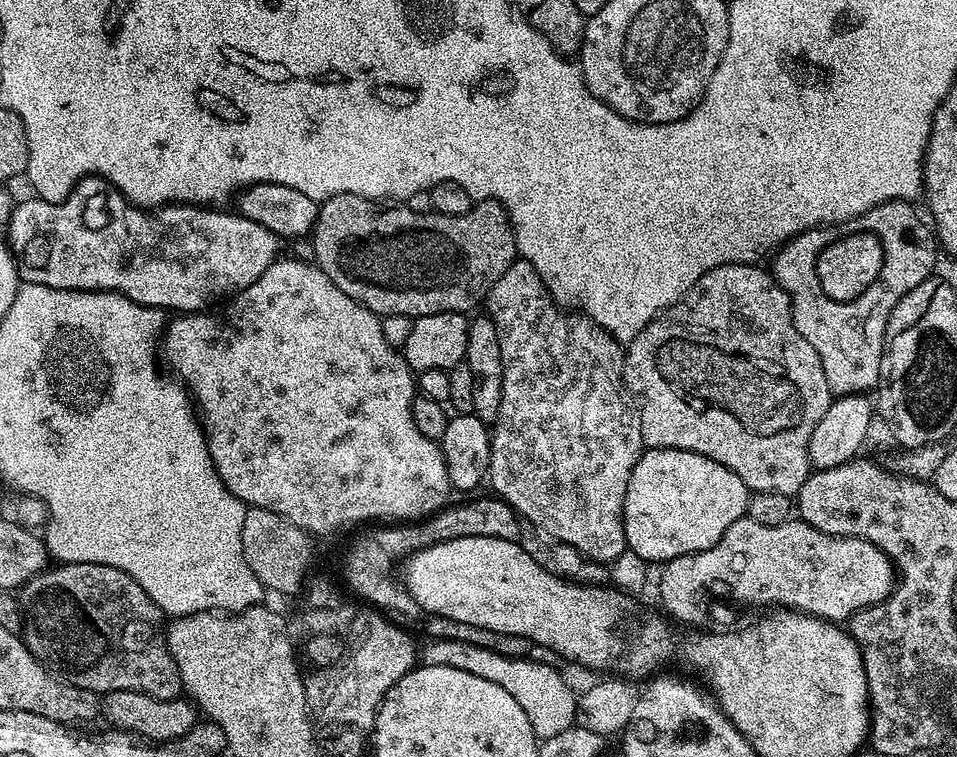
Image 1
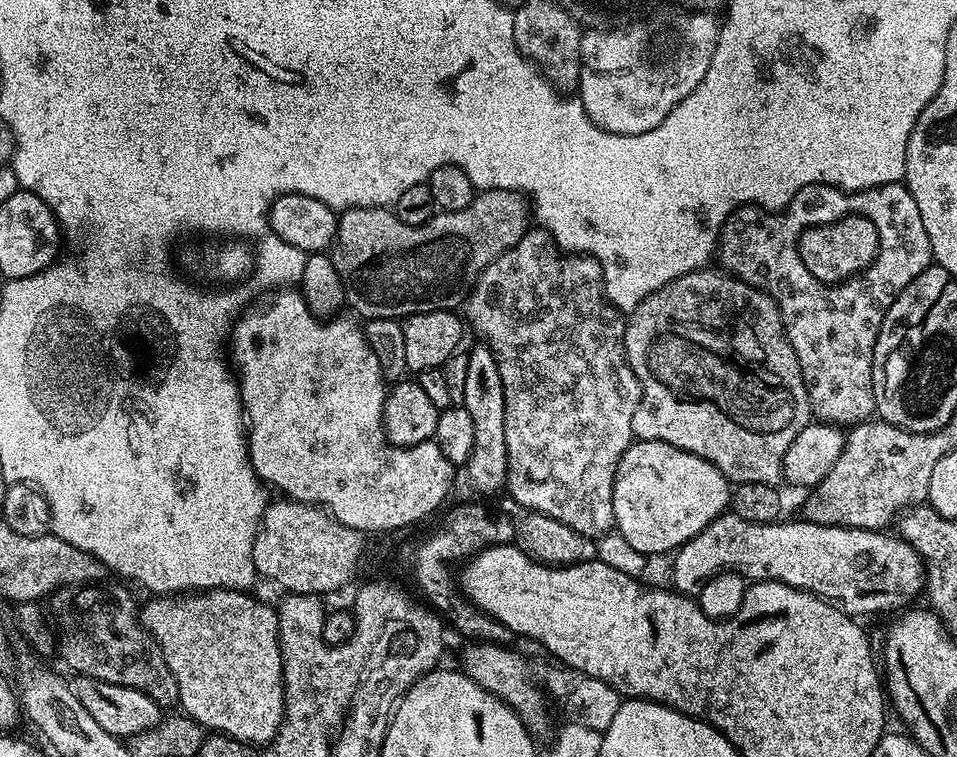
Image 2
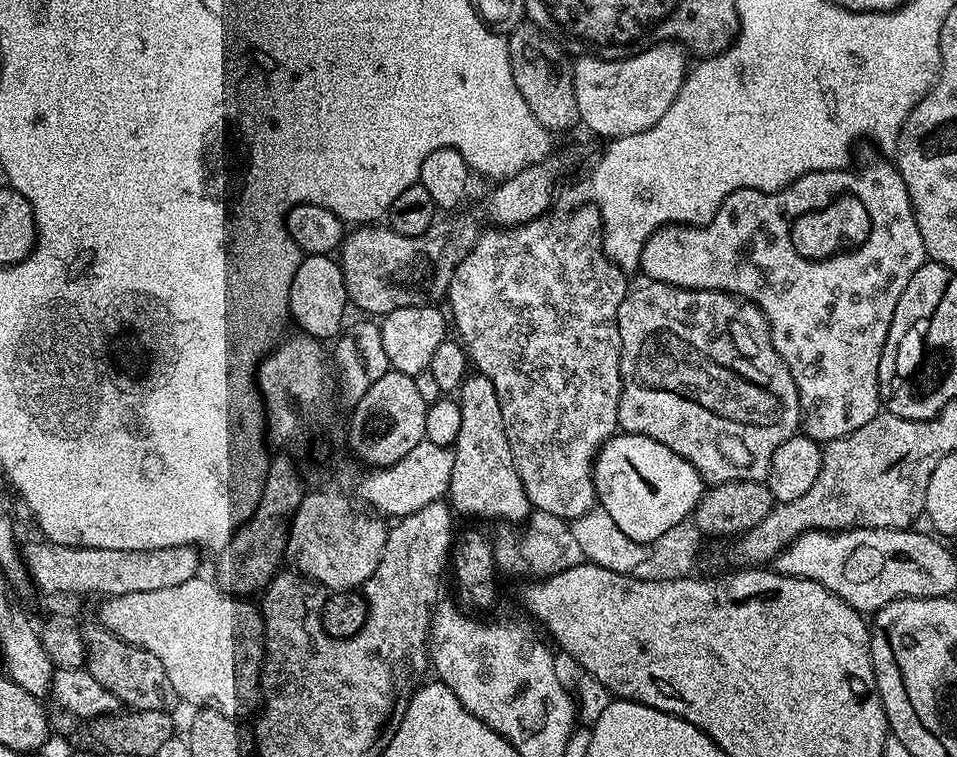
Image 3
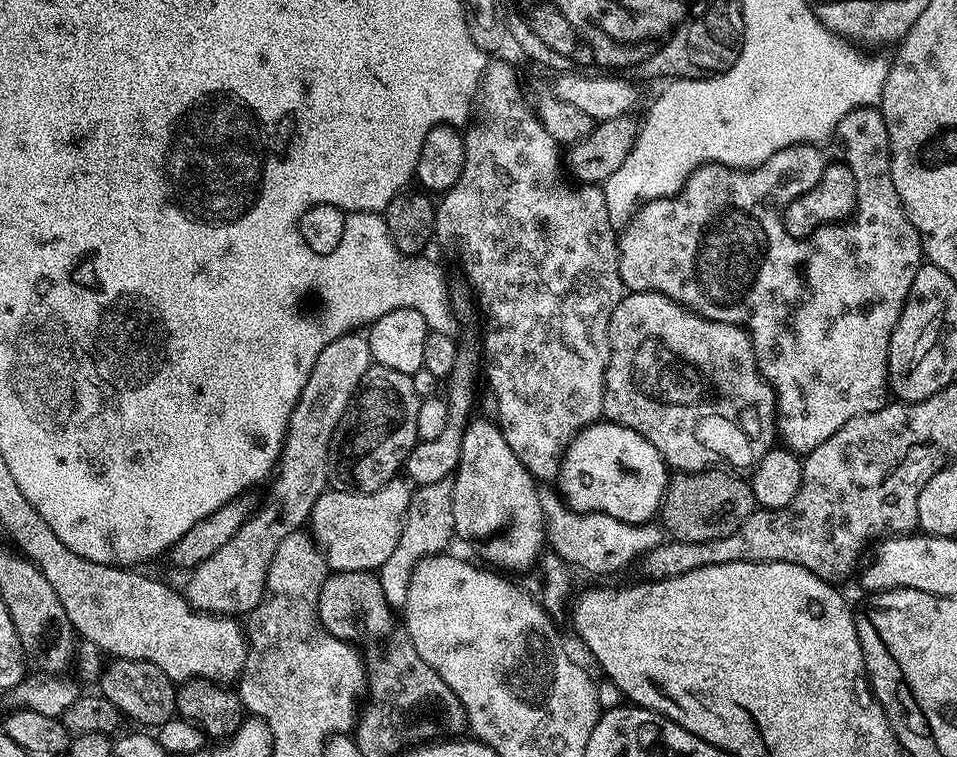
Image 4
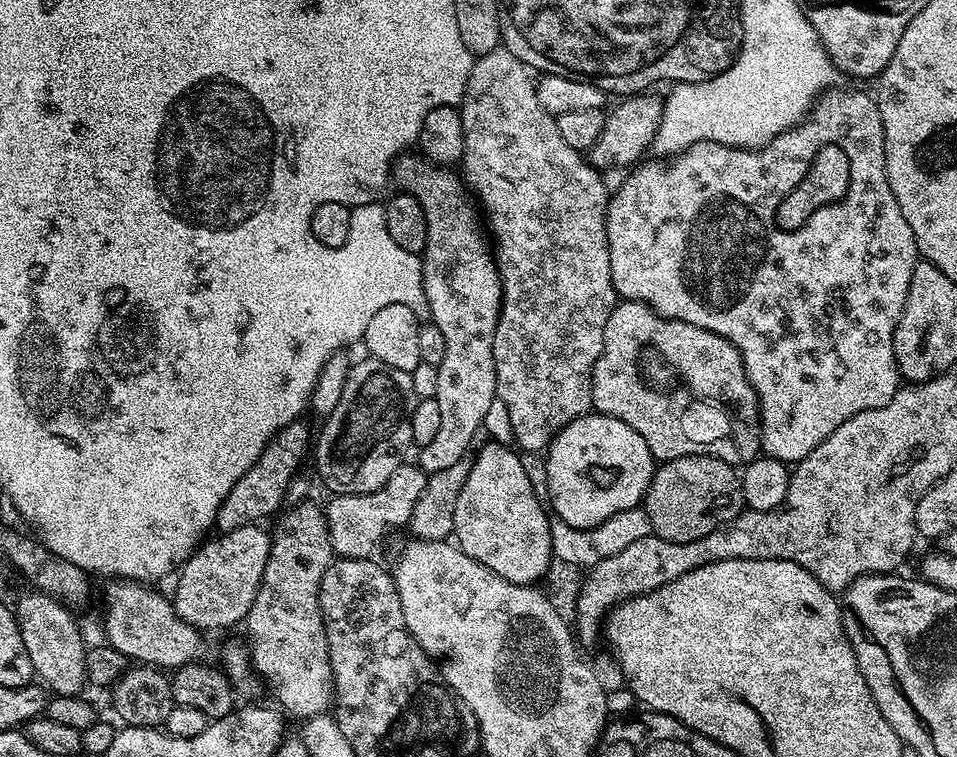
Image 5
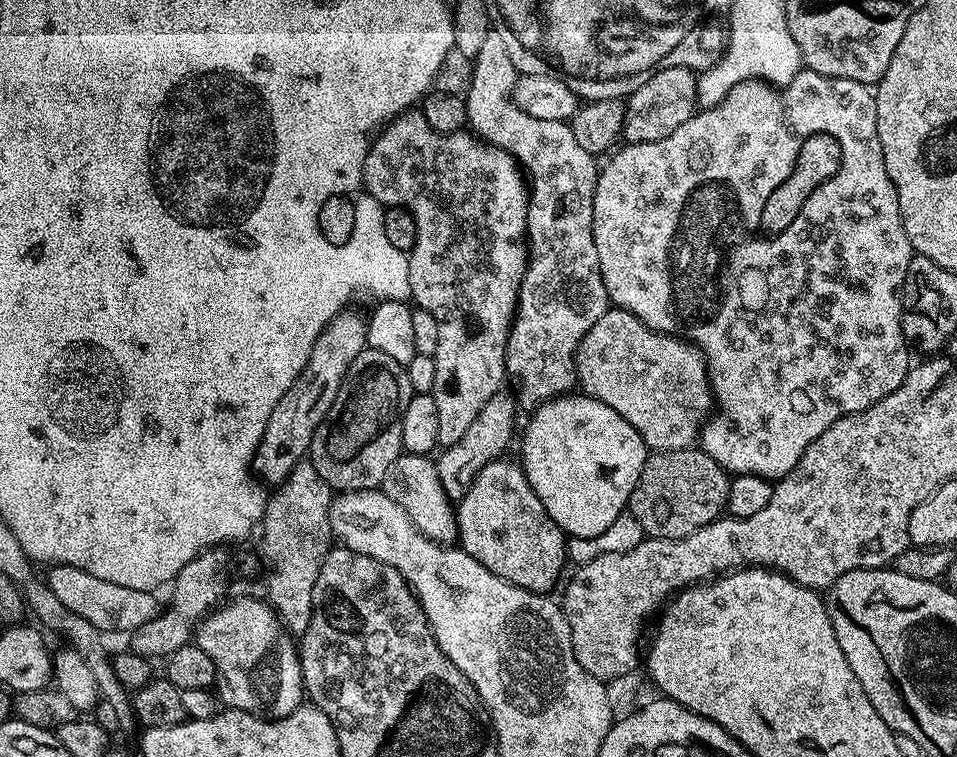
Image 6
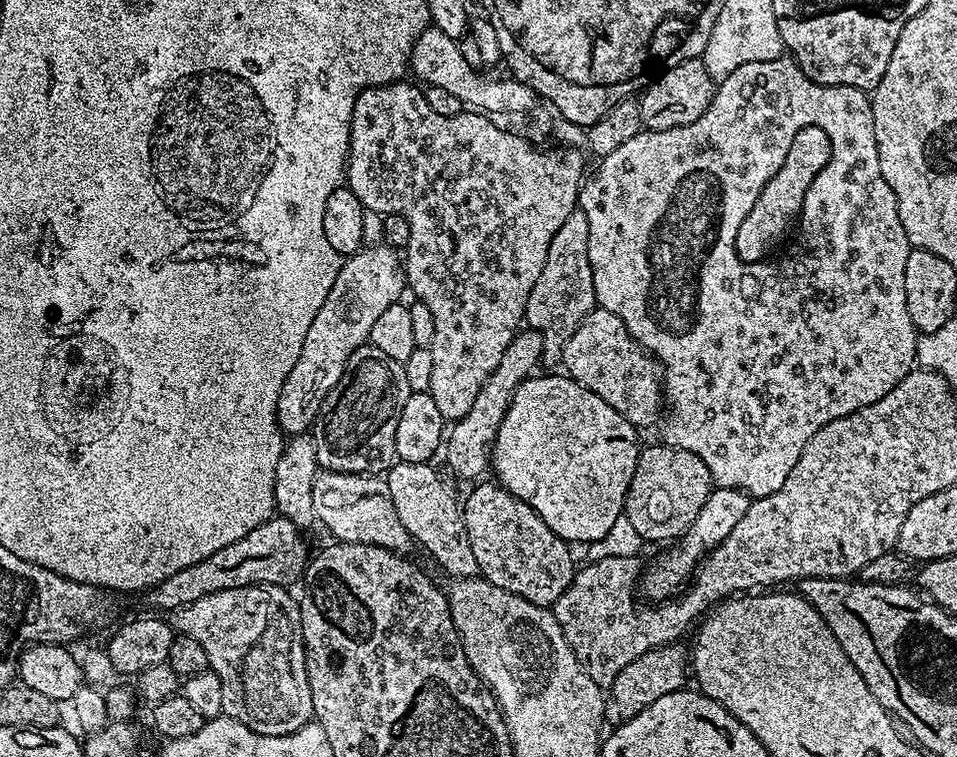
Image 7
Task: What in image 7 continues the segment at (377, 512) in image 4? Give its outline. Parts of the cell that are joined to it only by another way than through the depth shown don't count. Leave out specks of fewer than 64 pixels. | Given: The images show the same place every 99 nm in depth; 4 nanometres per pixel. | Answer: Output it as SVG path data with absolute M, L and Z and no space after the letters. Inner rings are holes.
M401 460L388 469L388 489L396 503L398 518L402 526L406 526L409 537L415 543L417 540L449 572L449 577L479 577L478 558L474 558L474 549L470 547L470 538L466 534L461 501L456 501L451 486L432 467L431 463L415 464Z

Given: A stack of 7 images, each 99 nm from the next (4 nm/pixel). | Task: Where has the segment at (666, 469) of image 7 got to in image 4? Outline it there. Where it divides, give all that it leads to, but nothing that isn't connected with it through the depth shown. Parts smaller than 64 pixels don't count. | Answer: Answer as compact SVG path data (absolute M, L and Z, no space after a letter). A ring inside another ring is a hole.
M709 470L680 474L671 481L662 505L662 527L673 541L710 542L734 534L758 505L751 483L728 470Z

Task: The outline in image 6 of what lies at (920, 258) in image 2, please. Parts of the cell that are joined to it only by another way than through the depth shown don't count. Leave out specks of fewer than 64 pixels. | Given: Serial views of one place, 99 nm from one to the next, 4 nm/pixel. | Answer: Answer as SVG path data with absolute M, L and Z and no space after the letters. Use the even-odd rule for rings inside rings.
M801 70L779 90L763 80L747 80L730 89L723 102L715 108L697 111L686 122L682 122L674 134L666 134L666 138L658 138L658 142L625 143L623 147L617 147L607 157L608 165L599 169L594 190L594 246L598 246L600 273L609 301L615 307L634 314L634 318L650 326L650 330L679 336L700 349L708 366L708 382L712 385L718 411L704 421L698 437L699 447L732 476L754 474L773 482L781 480L790 474L790 470L794 470L794 466L798 466L809 446L830 425L838 422L838 418L866 410L886 394L894 394L894 390L902 386L910 367L910 345L902 330L900 301L906 270L914 253L910 238L906 238L906 230L902 226L896 187L894 182L890 182L890 174L886 174L882 142L878 142L878 114L873 89L850 78L830 78L807 70ZM810 126L820 126L822 134L834 134L842 150L838 170L826 182L822 182L822 186L818 186L810 198L806 198L798 218L790 222L785 232L756 240L760 232L762 206L766 206L766 198L770 198L770 194L774 194L774 190L778 190L786 178L790 178L790 170L794 170L802 142L812 136Z

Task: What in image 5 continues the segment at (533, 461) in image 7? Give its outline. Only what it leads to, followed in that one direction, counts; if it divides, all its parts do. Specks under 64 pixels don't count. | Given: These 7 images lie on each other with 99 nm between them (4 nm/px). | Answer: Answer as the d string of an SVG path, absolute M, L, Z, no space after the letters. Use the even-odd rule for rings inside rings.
M599 414L580 416L565 425L551 440L546 455L548 461L544 464L542 476L548 482L547 503L550 508L552 504L555 519L575 528L593 528L606 522L606 518L614 518L614 514L622 514L622 510L637 507L648 493L654 471L654 461L642 434L630 430L630 426L618 418Z

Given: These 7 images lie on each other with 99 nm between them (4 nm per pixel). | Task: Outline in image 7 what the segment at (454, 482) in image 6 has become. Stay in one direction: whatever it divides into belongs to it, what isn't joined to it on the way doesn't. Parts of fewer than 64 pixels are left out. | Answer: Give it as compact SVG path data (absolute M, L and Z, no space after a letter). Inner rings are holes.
M496 368L494 372L490 374L490 378L486 378L486 382L482 382L482 390L478 390L478 394L474 397L474 402L470 405L470 410L466 410L466 414L464 415L464 417L462 417L460 420L455 421L455 423L451 425L450 435L447 437L446 440L446 452L448 448L448 464L450 467L453 468L454 471L457 472L458 475L461 476L462 479L473 479L472 481L475 481L477 478L480 478L475 478L475 476L480 476L483 474L484 471L486 473L489 471L490 461L492 459L492 443L494 442L494 438L498 434L498 426L502 426L502 418L506 414L506 410L508 409L508 407L510 406L510 402L512 401L512 391L515 390L517 386L524 380L525 379L521 378L520 372L516 372L516 368Z

